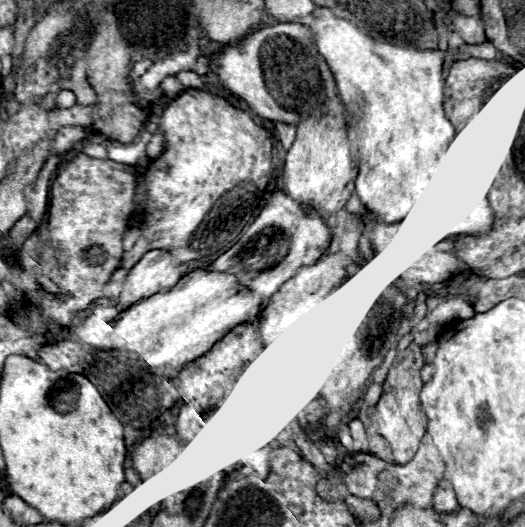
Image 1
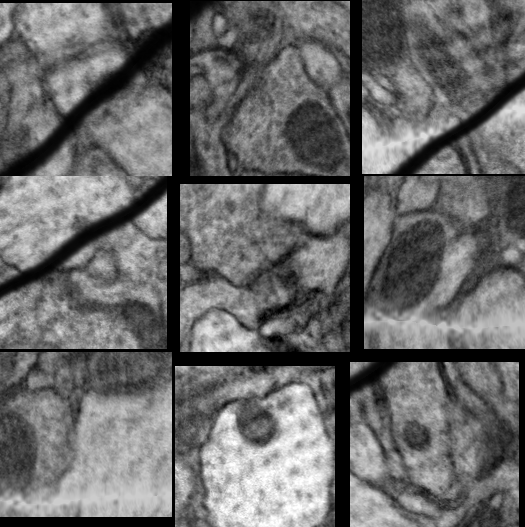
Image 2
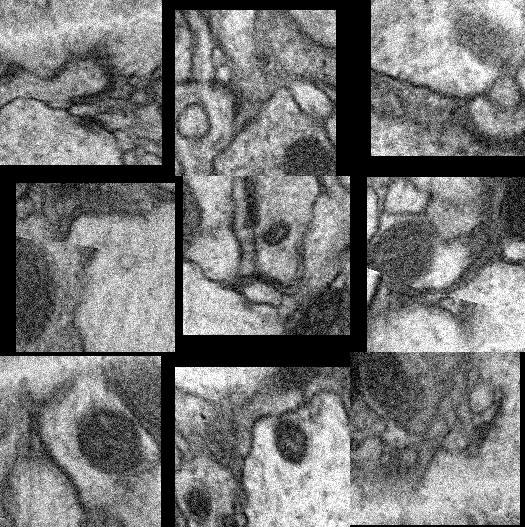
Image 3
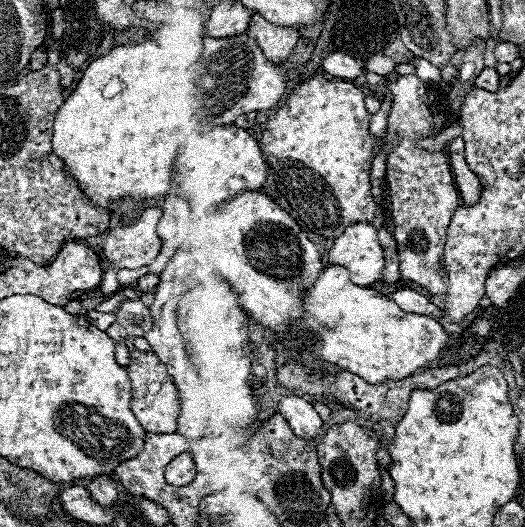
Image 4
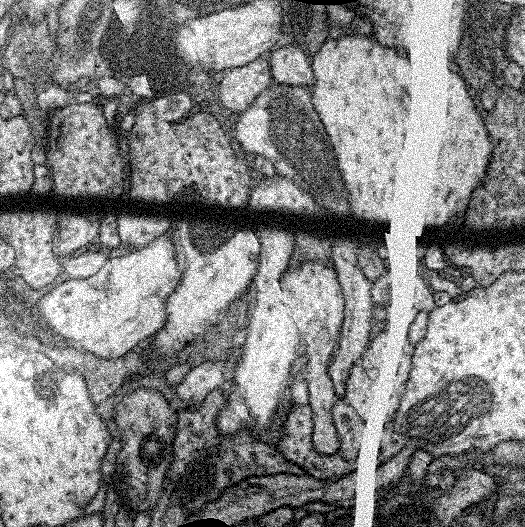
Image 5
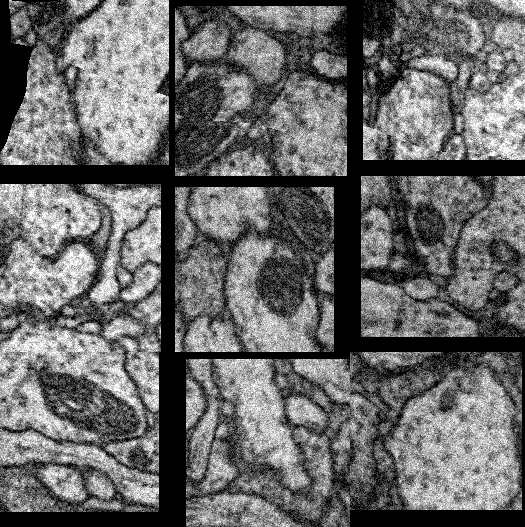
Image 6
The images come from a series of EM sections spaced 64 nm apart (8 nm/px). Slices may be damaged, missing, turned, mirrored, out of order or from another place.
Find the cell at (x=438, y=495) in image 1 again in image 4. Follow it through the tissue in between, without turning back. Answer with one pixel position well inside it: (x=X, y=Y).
(x=103, y=489)

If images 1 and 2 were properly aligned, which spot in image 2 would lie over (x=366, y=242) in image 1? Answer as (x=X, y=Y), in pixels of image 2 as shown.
(x=0, y=85)

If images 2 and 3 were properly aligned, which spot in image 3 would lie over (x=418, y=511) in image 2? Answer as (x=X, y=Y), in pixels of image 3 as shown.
(x=261, y=303)

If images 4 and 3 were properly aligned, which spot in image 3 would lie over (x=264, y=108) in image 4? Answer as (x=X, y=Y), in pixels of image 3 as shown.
(x=438, y=285)

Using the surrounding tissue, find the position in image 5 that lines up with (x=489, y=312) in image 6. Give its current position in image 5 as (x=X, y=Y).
(x=20, y=288)

